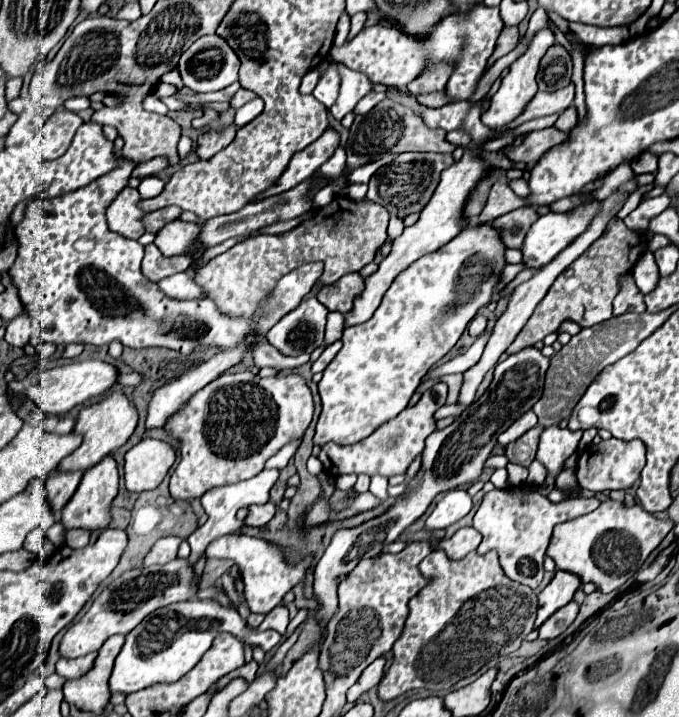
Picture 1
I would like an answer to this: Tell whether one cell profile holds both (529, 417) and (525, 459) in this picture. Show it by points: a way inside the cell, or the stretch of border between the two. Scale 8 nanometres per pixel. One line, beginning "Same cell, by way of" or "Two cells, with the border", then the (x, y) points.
Two cells, with the border (506, 446), (519, 439), (531, 427), (538, 424)

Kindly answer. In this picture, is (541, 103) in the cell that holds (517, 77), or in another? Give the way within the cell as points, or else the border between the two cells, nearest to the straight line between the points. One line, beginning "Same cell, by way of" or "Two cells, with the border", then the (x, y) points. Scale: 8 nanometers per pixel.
Two cells, with the border (509, 128), (510, 124), (523, 113), (528, 102), (531, 102), (531, 99), (535, 97), (538, 91)

